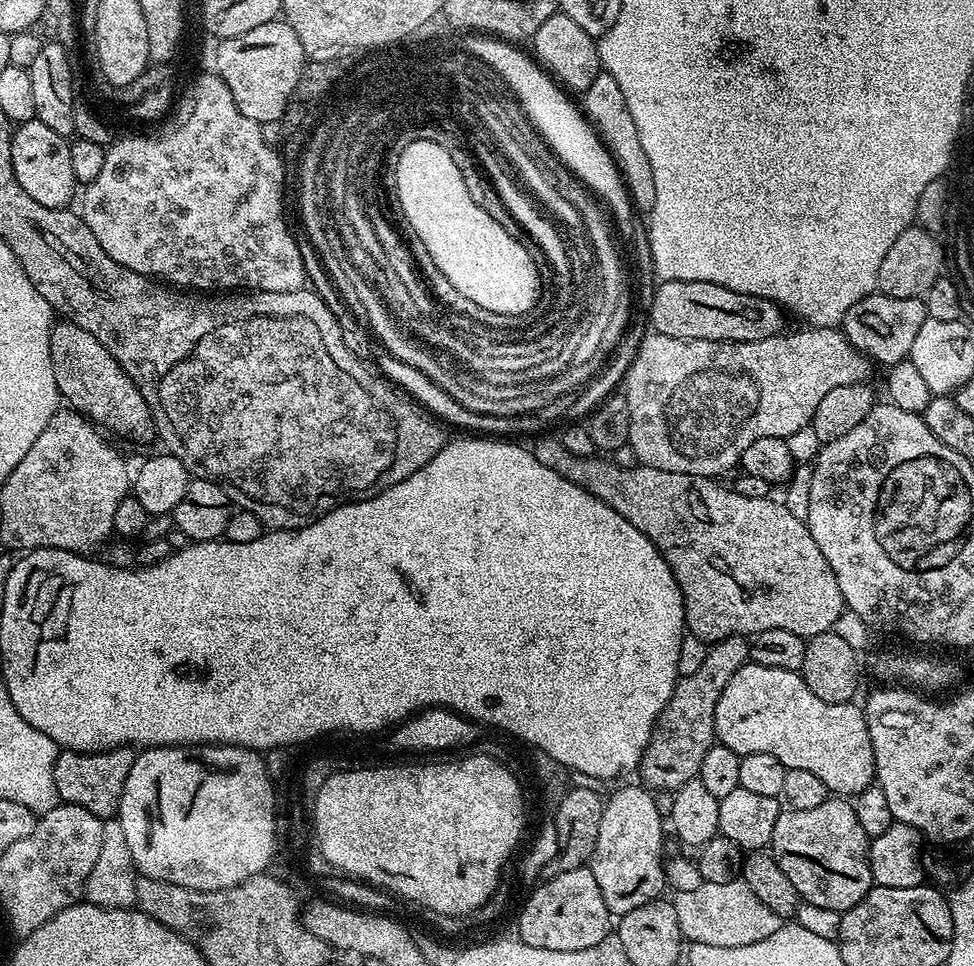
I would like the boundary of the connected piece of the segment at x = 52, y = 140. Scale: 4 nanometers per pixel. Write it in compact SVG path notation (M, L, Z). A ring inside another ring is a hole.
M27 120L13 131L10 158L18 186L22 186L34 202L42 202L42 206L54 209L71 205L78 185L71 169L70 143L65 136L54 134L54 130L50 130L50 126L42 126L40 120Z

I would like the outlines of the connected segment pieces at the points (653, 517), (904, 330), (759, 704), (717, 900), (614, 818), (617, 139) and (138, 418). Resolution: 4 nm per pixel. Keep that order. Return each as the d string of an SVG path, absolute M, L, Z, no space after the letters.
M558 438L540 440L534 445L538 462L554 470L562 478L587 488L606 502L630 526L642 530L646 538L666 558L684 599L684 622L687 631L705 642L725 640L731 636L751 638L762 630L790 630L805 638L831 632L837 627L846 605L834 570L822 558L818 542L810 534L807 523L800 520L784 504L768 496L742 498L731 487L723 488L710 476L678 474L637 466L620 468L611 459L594 456L575 456L562 446Z
M873 294L850 306L842 321L842 331L869 361L876 363L877 360L883 366L891 366L911 357L914 338L918 330L922 330L922 322L928 319L928 308L921 298L890 298Z
M751 662L744 664L738 674L726 682L726 690L722 690L722 698L718 698L714 710L714 730L716 740L739 756L755 752L774 754L774 758L778 758L786 769L810 770L810 774L822 778L829 793L840 798L851 798L857 792L873 787L876 778L872 743L863 711L855 703L822 702L822 698L810 694L810 686L806 686L799 672L774 670L770 666L758 666Z
M742 878L728 883L705 883L698 890L677 893L672 901L681 935L695 944L746 946L770 937L784 923L783 917L758 902Z
M628 784L605 799L598 846L594 846L590 861L594 882L602 890L602 902L606 902L609 913L616 918L657 899L666 888L662 863L666 820L660 817L660 808L652 797L655 795L647 787L636 784Z
M601 70L598 78L594 78L594 82L590 82L588 89L582 93L582 100L582 111L608 153L612 155L620 177L624 179L633 209L641 214L651 212L654 206L654 170L650 170L650 158L646 158L646 150L642 150L638 126L634 126L634 117L626 107L626 97L623 96L618 82L614 82L611 74Z
M66 319L53 323L50 330L50 362L54 366L54 382L61 397L76 411L87 416L93 424L109 433L117 432L128 440L148 440L151 436L153 439L154 413L148 409L146 398L142 398L138 386L124 373L122 366L110 354L110 350L106 350L106 346L102 346L102 342L98 342L98 338L90 334L90 330L82 330L82 326Z

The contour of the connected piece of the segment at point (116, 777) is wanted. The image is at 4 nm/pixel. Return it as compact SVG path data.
M132 746L109 748L106 752L69 752L61 751L54 762L54 786L57 797L65 804L82 806L82 810L90 810L100 820L111 820L120 811L122 790L126 786L126 778L130 774L130 766L134 766L137 749Z

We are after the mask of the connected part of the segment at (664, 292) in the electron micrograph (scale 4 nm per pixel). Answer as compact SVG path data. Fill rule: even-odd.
M665 280L655 285L651 303L647 305L651 331L664 334L666 338L705 340L706 342L754 342L762 338L781 335L785 331L786 312L781 305L766 298L750 294L738 294L712 282L678 282Z

